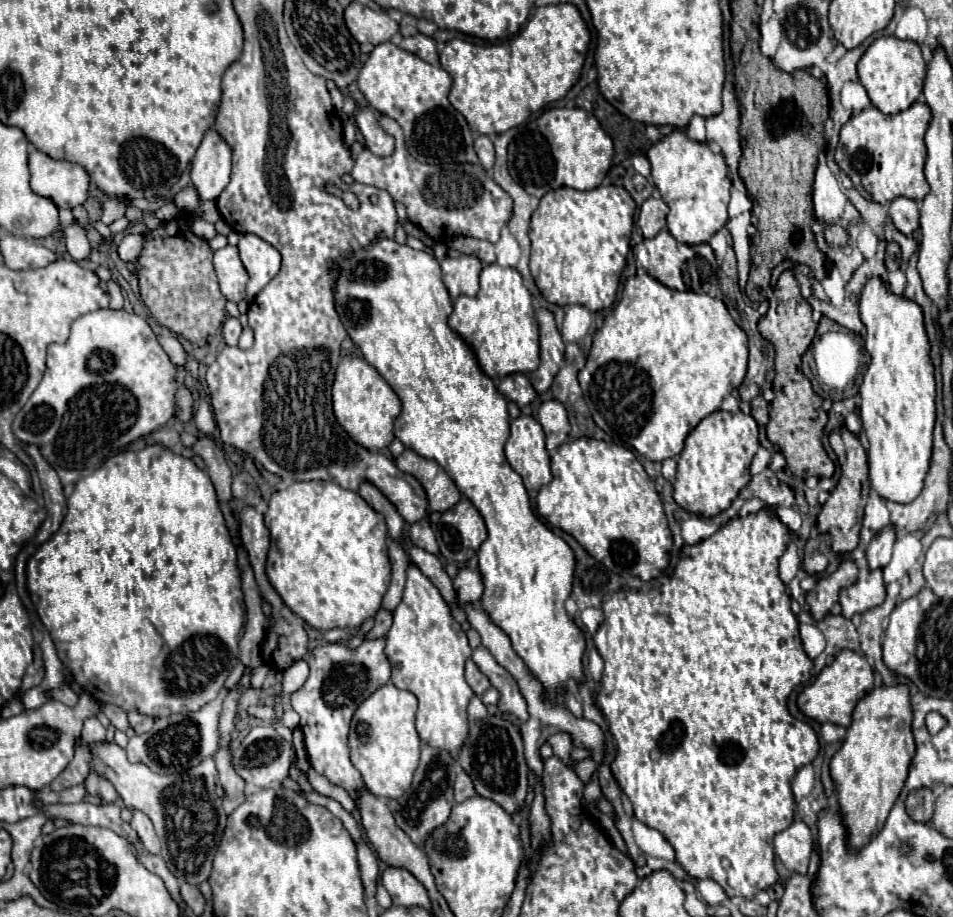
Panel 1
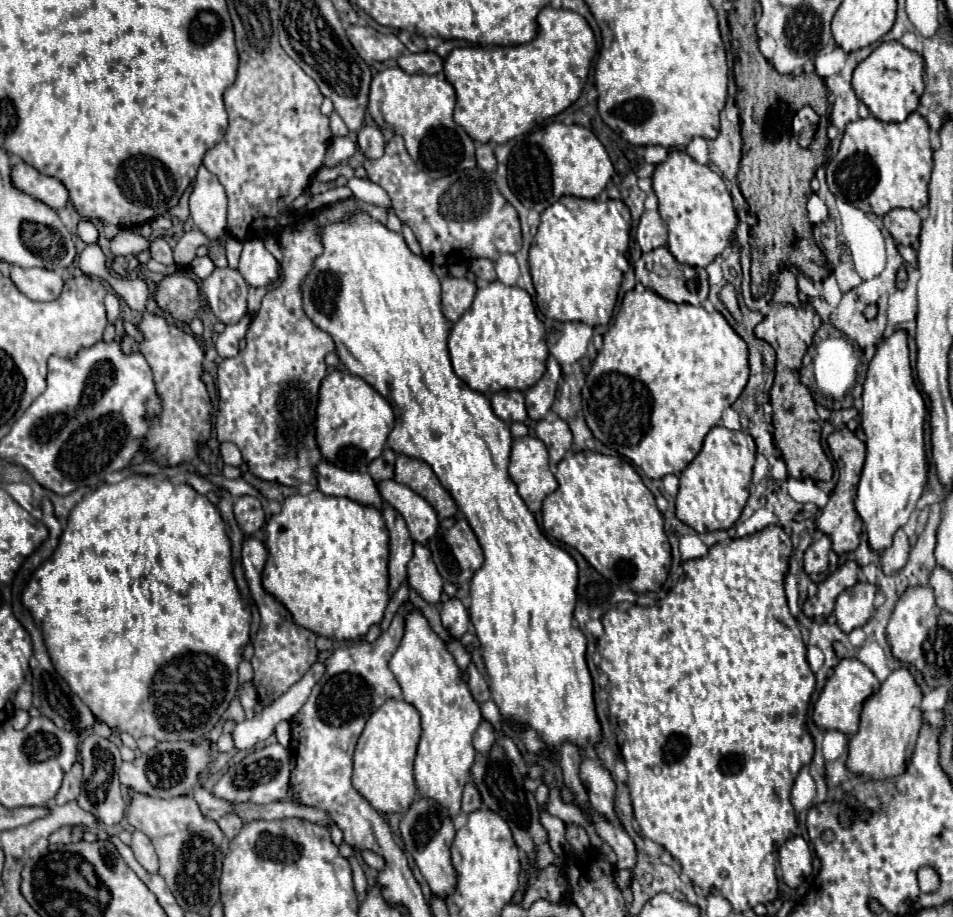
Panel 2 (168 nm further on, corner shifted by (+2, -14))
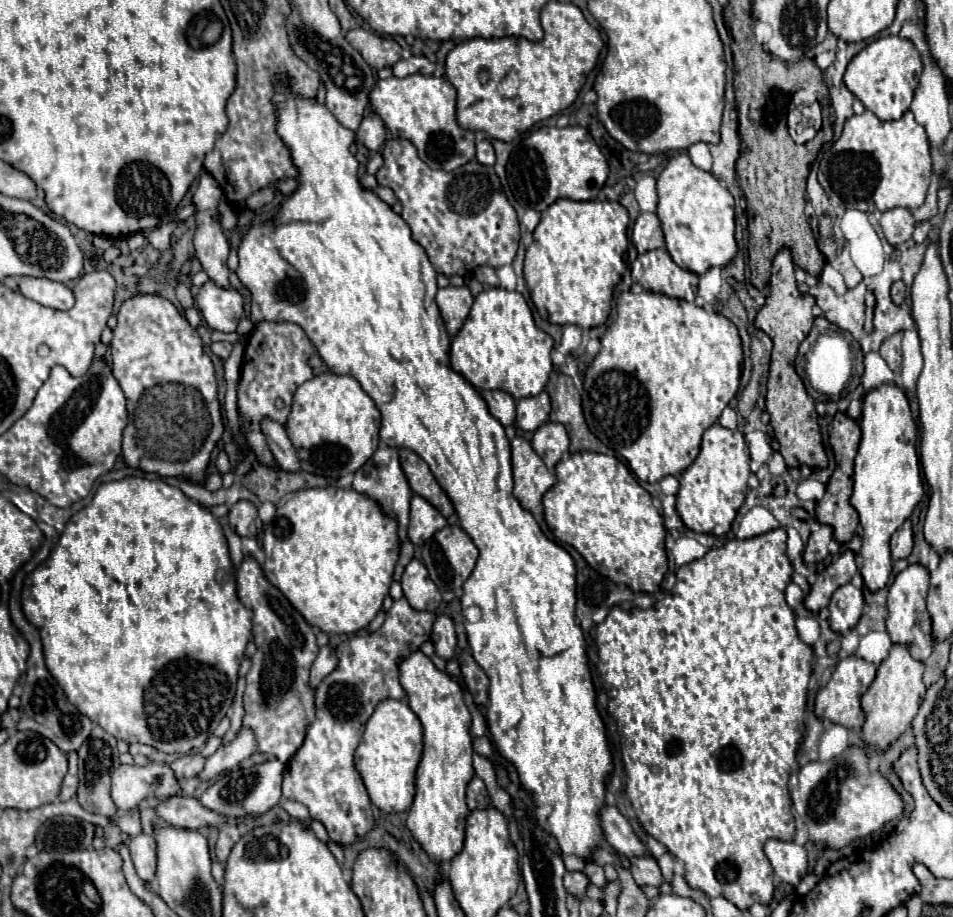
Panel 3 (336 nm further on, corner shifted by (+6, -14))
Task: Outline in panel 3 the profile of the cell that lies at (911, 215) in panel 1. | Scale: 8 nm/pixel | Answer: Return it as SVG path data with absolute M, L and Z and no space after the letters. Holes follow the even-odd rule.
M892 208L882 214L880 226L882 226L882 232L884 232L888 244L898 246L912 238L916 220L908 208Z

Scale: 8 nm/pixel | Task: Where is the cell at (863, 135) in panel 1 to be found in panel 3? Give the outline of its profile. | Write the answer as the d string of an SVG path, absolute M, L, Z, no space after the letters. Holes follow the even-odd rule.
M866 110L860 116L848 118L842 136L830 148L828 164L820 164L820 172L818 172L818 180L826 192L838 194L848 208L856 208L862 212L872 212L874 206L880 212L896 206L908 210L922 206L930 184L930 176L932 176L932 158L930 158L928 136L924 126L920 126L914 120L914 114L910 110L900 120L892 120L892 122L878 120L870 110Z

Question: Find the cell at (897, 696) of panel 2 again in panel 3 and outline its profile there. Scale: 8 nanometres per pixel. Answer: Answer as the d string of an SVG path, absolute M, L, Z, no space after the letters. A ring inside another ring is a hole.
M900 644L892 646L888 660L884 660L878 666L876 680L872 682L868 692L862 696L862 710L866 720L864 720L860 736L868 746L882 752L908 730L926 694L926 688L922 684L922 672L924 672L924 664L916 662L904 646Z

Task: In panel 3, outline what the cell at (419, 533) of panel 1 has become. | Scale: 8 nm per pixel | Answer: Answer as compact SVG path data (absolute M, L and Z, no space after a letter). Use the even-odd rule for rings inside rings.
M416 558L410 560L410 564L404 568L402 590L414 610L436 612L440 608L440 590L436 588L436 584L432 584L432 580L428 578L428 570Z

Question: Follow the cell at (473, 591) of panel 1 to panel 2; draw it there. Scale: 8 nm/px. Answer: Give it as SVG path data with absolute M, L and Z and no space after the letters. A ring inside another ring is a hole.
M450 598L446 604L442 604L440 616L442 616L442 626L450 632L450 636L460 640L466 634L470 618L468 618L468 610L458 598Z

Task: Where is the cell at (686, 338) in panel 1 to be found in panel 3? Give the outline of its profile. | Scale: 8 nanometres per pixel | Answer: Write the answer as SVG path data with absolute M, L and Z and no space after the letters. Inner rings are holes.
M634 283L630 290L622 292L618 296L616 302L616 320L608 326L606 334L602 336L602 348L598 352L598 356L594 358L594 362L588 366L586 376L584 376L584 390L590 398L590 402L582 404L584 416L586 416L586 424L590 428L590 432L594 436L598 436L598 440L602 444L606 444L608 448L612 448L616 454L624 456L632 468L632 472L642 480L642 482L660 482L664 476L674 476L678 472L684 472L694 458L700 452L700 440L702 440L702 432L706 428L710 428L722 414L722 410L728 406L728 402L736 396L738 388L740 388L740 374L742 374L742 342L740 342L740 334L738 328L724 318L722 314L716 312L706 312L704 308L690 304L686 300L676 300L664 294L656 294L645 290L641 285Z

